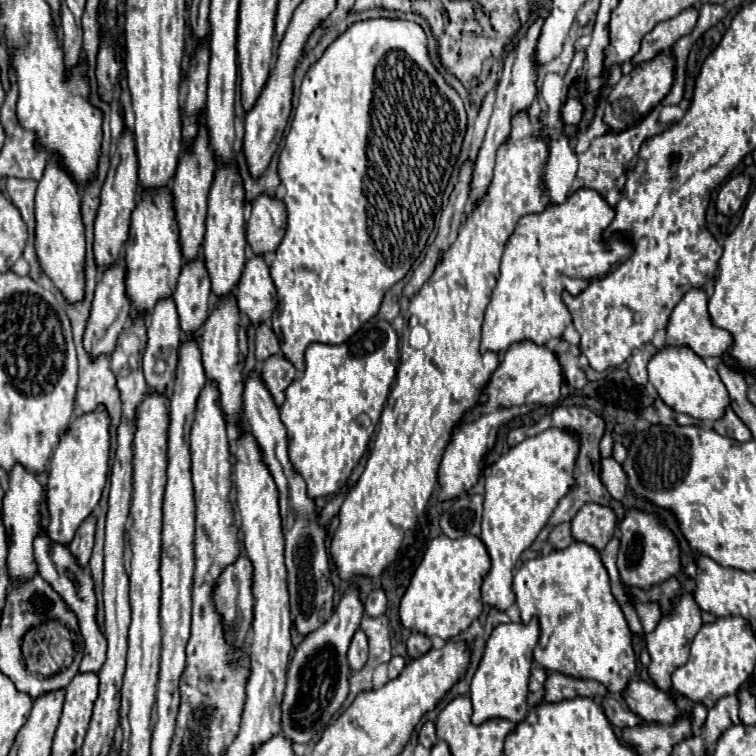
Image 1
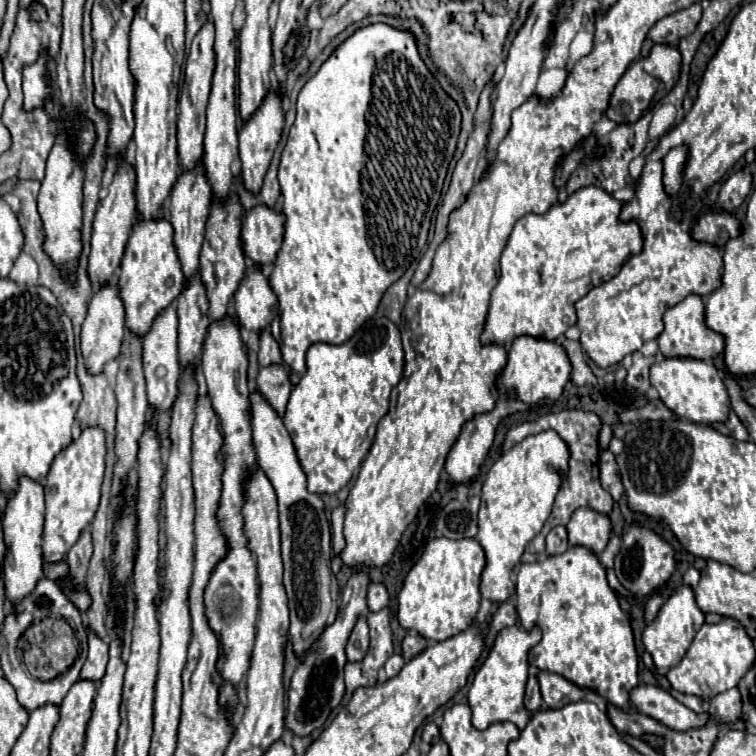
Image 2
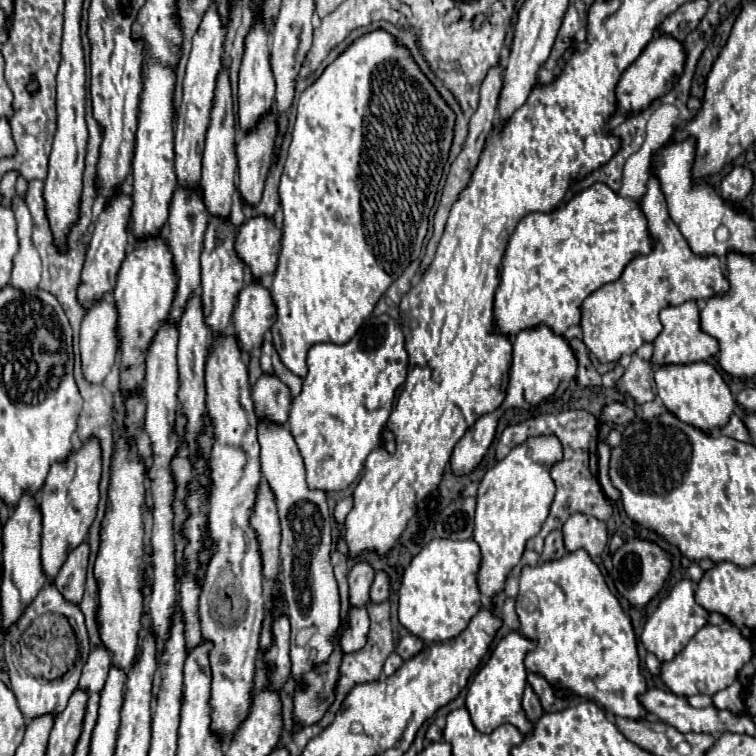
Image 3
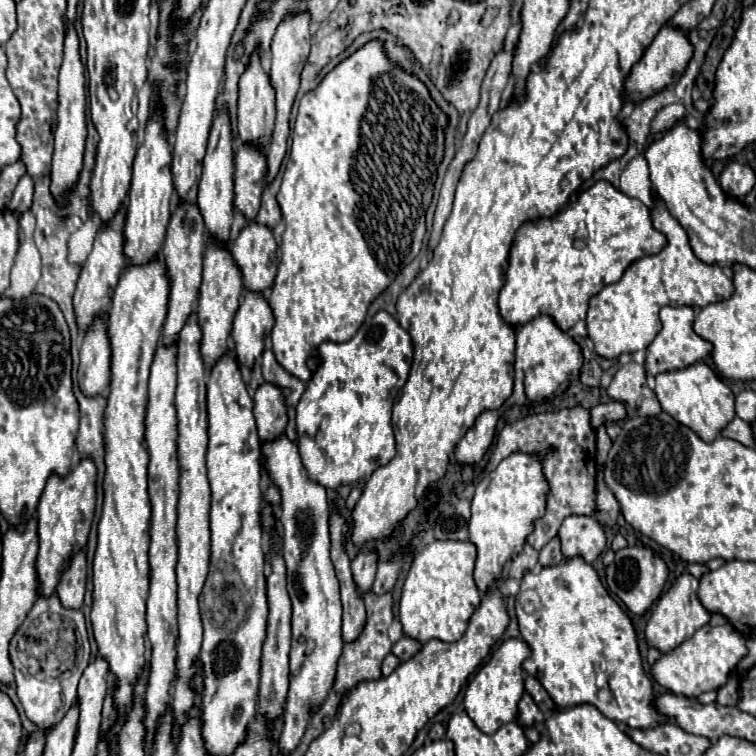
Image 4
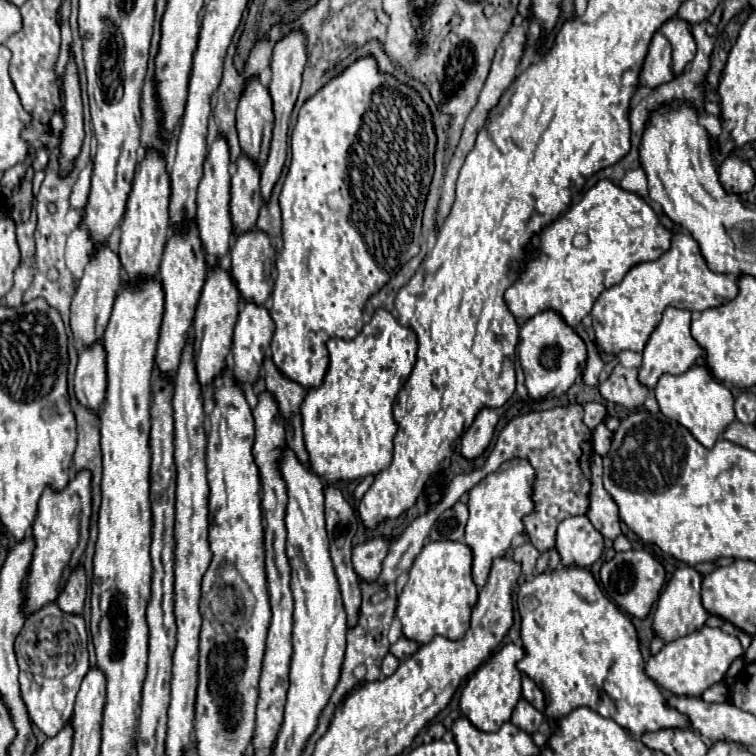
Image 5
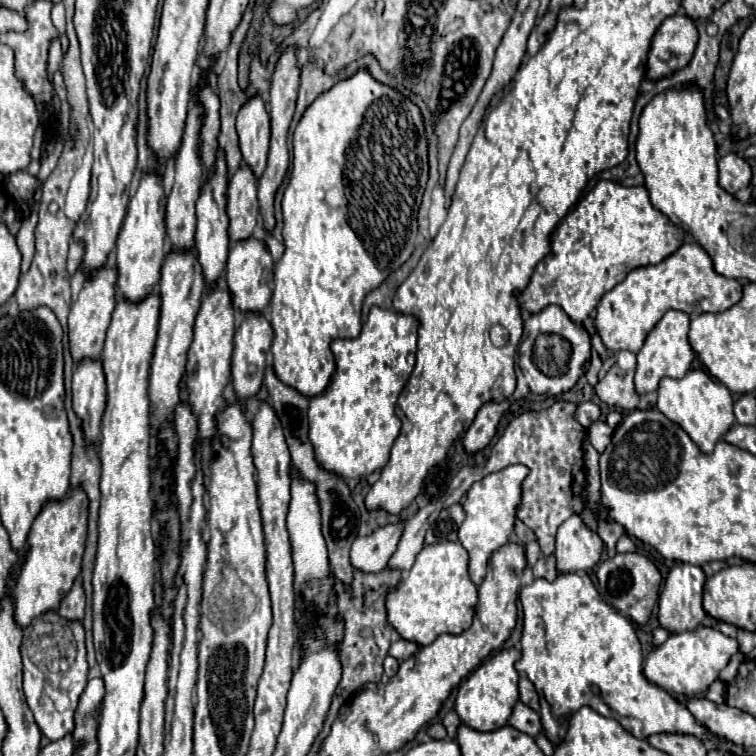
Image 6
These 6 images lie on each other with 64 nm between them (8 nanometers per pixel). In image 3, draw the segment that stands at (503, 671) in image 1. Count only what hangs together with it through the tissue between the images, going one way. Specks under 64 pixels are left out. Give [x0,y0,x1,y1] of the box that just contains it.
[466,632,536,735]

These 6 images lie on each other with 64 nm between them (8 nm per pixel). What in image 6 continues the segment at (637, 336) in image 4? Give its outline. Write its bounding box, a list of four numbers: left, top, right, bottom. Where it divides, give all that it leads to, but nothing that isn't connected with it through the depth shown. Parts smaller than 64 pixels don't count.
[596,244,742,352]

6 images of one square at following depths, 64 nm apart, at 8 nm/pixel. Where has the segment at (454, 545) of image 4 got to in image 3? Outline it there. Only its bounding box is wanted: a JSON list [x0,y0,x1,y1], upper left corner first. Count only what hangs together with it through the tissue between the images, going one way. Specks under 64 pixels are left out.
[400,538,482,642]

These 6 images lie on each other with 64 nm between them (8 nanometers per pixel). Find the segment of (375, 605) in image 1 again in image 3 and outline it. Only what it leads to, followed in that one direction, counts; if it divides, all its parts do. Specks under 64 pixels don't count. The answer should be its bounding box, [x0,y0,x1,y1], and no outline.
[370,570,390,602]

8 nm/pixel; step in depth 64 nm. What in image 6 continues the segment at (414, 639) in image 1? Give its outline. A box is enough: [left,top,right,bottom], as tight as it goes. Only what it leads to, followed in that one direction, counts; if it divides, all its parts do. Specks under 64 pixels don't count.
[390,640,418,662]

